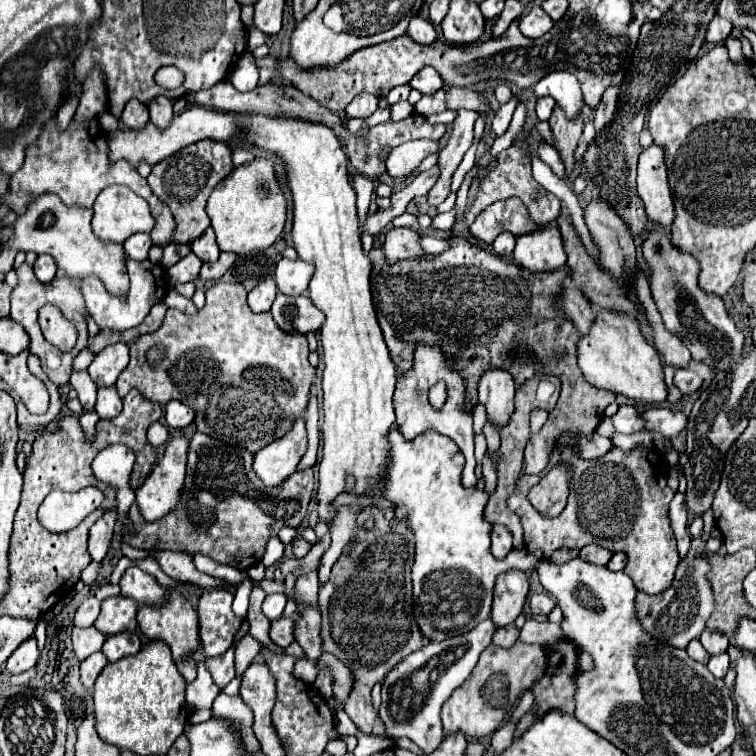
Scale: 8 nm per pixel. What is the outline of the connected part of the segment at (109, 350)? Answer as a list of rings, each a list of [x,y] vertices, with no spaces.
[[[124,342],[114,346],[106,346],[106,350],[98,352],[88,366],[88,374],[98,386],[114,386],[118,374],[128,366],[130,348]]]

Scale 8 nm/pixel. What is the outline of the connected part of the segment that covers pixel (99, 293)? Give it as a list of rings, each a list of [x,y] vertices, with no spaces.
[[[132,258],[126,260],[126,266],[128,266],[128,276],[130,276],[130,292],[128,292],[128,298],[122,302],[120,298],[116,296],[110,296],[102,282],[98,278],[86,278],[82,280],[82,294],[84,294],[84,300],[86,300],[86,308],[90,312],[92,318],[98,320],[98,326],[100,328],[112,328],[112,330],[128,330],[128,328],[134,328],[138,326],[150,312],[150,308],[160,302],[166,294],[166,272],[162,266],[156,266],[152,264],[150,260],[142,260],[142,262],[136,262]]]

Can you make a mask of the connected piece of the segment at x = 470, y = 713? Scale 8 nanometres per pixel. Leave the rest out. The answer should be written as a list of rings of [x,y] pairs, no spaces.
[[[516,640],[512,648],[498,648],[498,646],[488,646],[472,670],[470,678],[454,694],[444,702],[442,706],[442,724],[444,724],[444,734],[450,732],[464,732],[466,736],[482,738],[490,732],[494,732],[504,718],[514,710],[518,704],[522,692],[532,688],[532,684],[542,678],[542,672],[546,672],[548,666],[548,654],[544,646],[538,644],[524,644]]]

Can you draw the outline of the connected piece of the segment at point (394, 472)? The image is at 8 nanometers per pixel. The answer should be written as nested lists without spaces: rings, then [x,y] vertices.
[[[390,430],[388,442],[390,442],[390,462],[386,466],[386,476],[380,480],[380,484],[382,484],[382,496],[396,504],[396,518],[406,518],[416,536],[416,558],[412,566],[414,618],[422,634],[432,642],[466,634],[478,622],[490,616],[492,588],[494,588],[496,576],[512,568],[518,568],[522,572],[532,572],[534,566],[538,566],[538,560],[524,548],[510,550],[510,556],[506,556],[504,560],[498,560],[492,556],[490,524],[484,522],[482,518],[482,510],[490,494],[486,490],[462,486],[460,475],[465,459],[457,445],[448,436],[442,436],[434,430],[426,430],[414,440],[406,442],[398,430]]]

